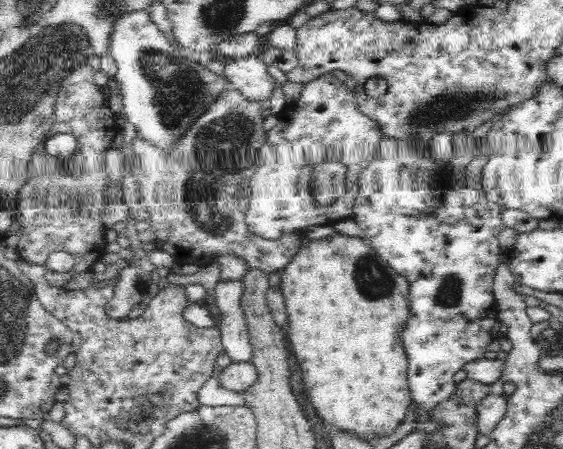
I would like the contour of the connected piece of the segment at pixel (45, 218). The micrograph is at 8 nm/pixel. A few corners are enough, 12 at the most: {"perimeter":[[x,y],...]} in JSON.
{"perimeter":[[88,63],[61,83],[50,134],[19,193],[20,258],[73,256],[51,286],[106,253],[106,151],[118,128]]}

